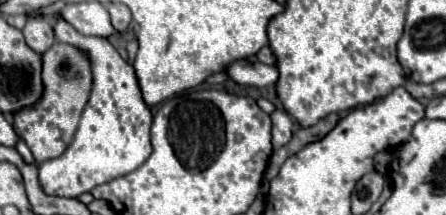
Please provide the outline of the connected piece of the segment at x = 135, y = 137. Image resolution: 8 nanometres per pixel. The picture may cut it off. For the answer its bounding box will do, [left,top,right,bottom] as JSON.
[39,17,153,199]

